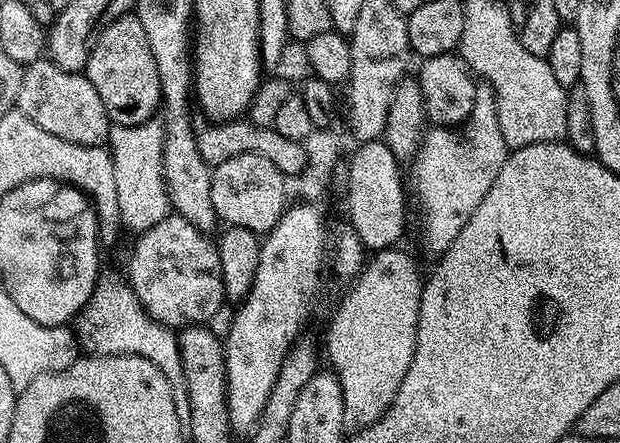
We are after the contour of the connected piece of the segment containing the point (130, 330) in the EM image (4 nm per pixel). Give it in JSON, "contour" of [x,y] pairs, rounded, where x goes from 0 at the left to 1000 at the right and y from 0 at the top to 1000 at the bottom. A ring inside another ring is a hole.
{"contour":[[[169,607],[155,637],[152,659],[140,686],[119,720],[119,752],[127,788],[142,804],[179,799],[221,799],[248,822],[268,849],[274,885],[281,885],[281,921],[297,948],[303,941],[303,887],[290,819],[290,777],[285,756],[260,727],[252,727],[232,707],[202,625],[187,609]]]}

